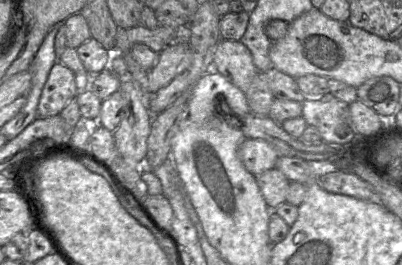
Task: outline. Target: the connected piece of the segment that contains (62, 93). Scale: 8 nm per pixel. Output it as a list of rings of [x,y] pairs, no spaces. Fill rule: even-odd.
[[[57,61],[51,68],[43,87],[37,108],[38,118],[59,115],[77,94],[75,73]]]

